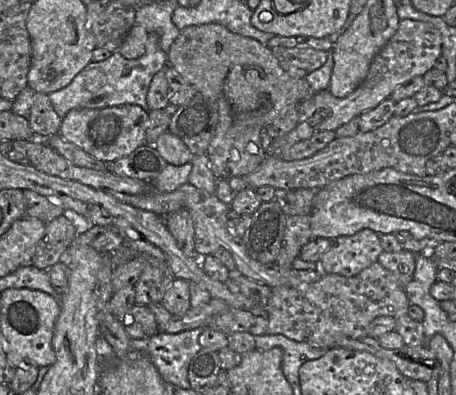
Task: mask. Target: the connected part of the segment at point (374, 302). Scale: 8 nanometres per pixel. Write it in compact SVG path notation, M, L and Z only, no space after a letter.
M375 262L353 277L323 274L314 283L297 288L277 286L266 303L266 334L282 334L312 347L331 349L337 341L367 336L369 324L377 317L404 314L411 305L397 277Z

